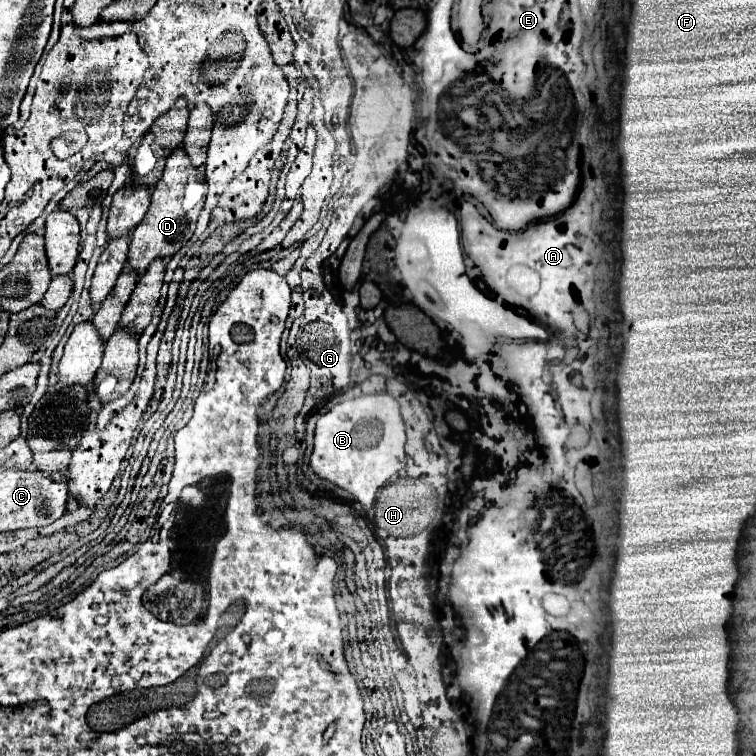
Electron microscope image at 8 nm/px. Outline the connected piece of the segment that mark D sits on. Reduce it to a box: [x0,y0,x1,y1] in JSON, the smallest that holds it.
[128,147,204,275]

